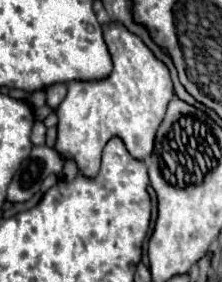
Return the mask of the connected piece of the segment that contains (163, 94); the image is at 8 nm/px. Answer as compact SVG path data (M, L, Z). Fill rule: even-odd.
M121 24L103 28L105 44L111 50L113 72L97 82L69 82L67 96L57 108L57 142L55 150L63 160L75 160L85 178L95 178L101 166L101 154L111 138L121 138L129 154L145 160L153 152L157 128L165 118L173 84L169 70L151 50Z

